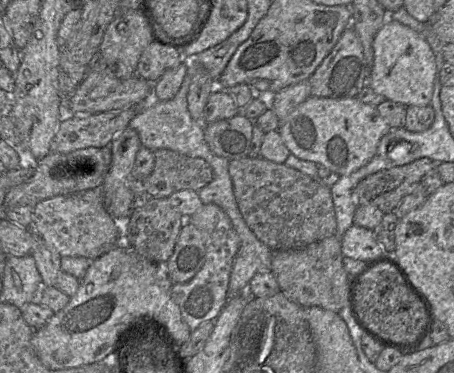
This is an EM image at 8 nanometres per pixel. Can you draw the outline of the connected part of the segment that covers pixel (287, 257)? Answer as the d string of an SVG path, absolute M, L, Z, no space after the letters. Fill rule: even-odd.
M335 235L298 249L272 250L271 270L287 298L303 308L317 306L336 313L347 306L351 278L343 267L340 239Z

